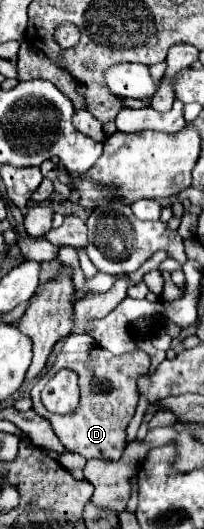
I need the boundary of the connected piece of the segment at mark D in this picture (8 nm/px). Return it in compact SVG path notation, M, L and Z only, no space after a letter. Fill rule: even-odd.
M100 349L100 353L94 353L96 357L84 357L76 353L60 353L56 363L48 369L46 379L38 379L32 387L32 403L34 411L48 419L58 435L58 439L74 453L84 455L86 459L112 459L118 461L122 457L122 451L126 447L126 427L130 419L134 417L136 405L138 405L138 379L144 377L150 369L150 357L144 351L114 357L106 349ZM60 369L72 369L80 375L80 405L76 411L68 415L56 415L44 409L40 393L44 389L44 383L50 379L50 373L58 373Z

